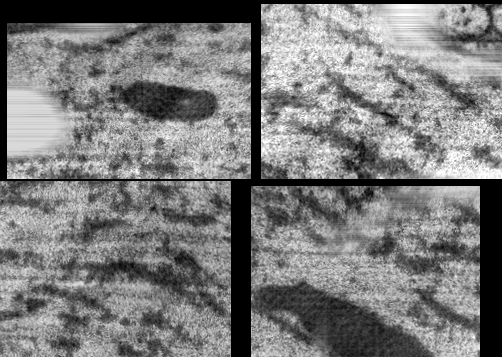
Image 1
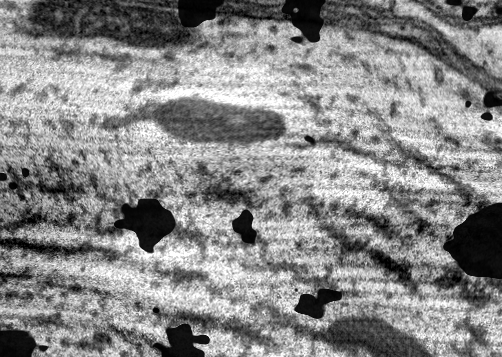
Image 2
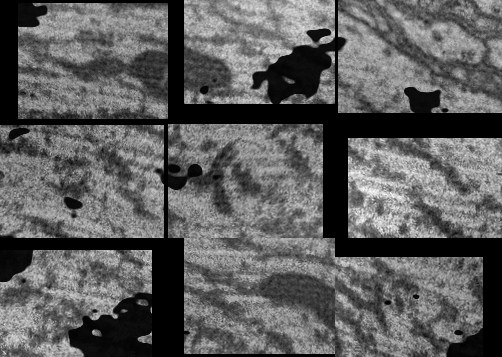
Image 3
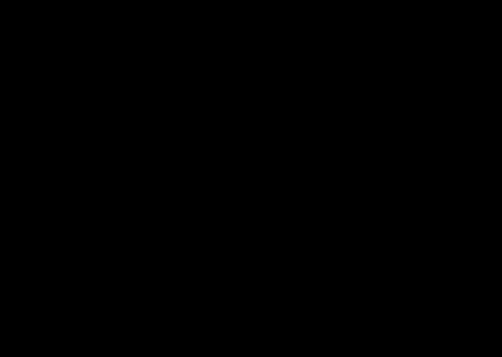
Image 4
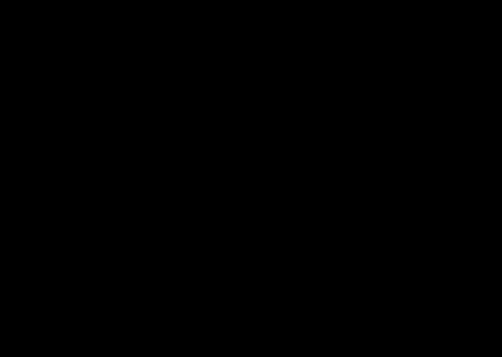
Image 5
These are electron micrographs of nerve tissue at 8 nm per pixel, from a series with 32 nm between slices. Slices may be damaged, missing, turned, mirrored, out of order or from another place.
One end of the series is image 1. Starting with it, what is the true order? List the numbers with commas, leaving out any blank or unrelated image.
1, 2, 3

